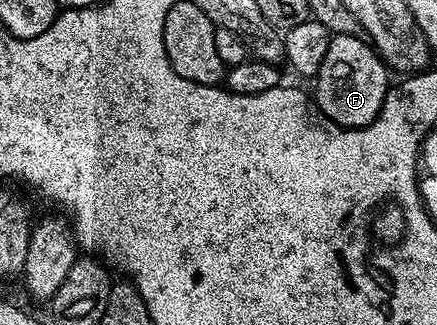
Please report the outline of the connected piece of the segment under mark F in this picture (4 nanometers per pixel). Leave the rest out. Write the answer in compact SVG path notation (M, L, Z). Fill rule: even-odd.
M335 34L330 37L327 57L323 60L323 68L317 73L315 85L317 94L315 101L325 115L332 122L338 122L340 126L352 128L355 126L370 126L379 116L379 112L385 103L385 97L391 85L390 71L384 62L381 61L380 54L373 49L372 45L364 37L357 34Z

